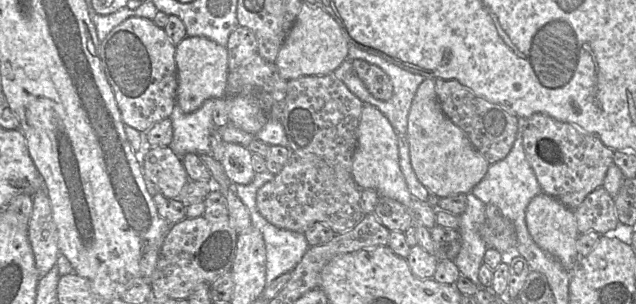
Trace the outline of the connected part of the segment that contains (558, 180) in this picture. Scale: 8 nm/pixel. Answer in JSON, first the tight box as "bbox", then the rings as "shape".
{"bbox":[523,113,614,211],"shape":[[[542,113],[533,114],[526,120],[523,146],[542,192],[571,211],[589,193],[602,186],[608,168],[614,163],[614,150],[606,146],[598,136]]]}

